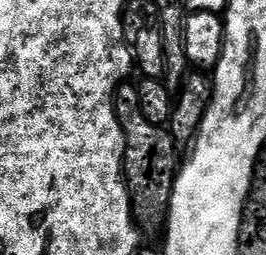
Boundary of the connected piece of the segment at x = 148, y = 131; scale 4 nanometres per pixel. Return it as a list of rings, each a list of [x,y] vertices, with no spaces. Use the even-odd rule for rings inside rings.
[[[126,82],[117,87],[113,97],[113,109],[119,126],[125,135],[125,184],[129,188],[129,203],[133,206],[134,221],[142,233],[160,233],[167,223],[169,203],[177,181],[179,145],[173,141],[168,127],[147,122],[143,110],[139,110],[137,84]]]

